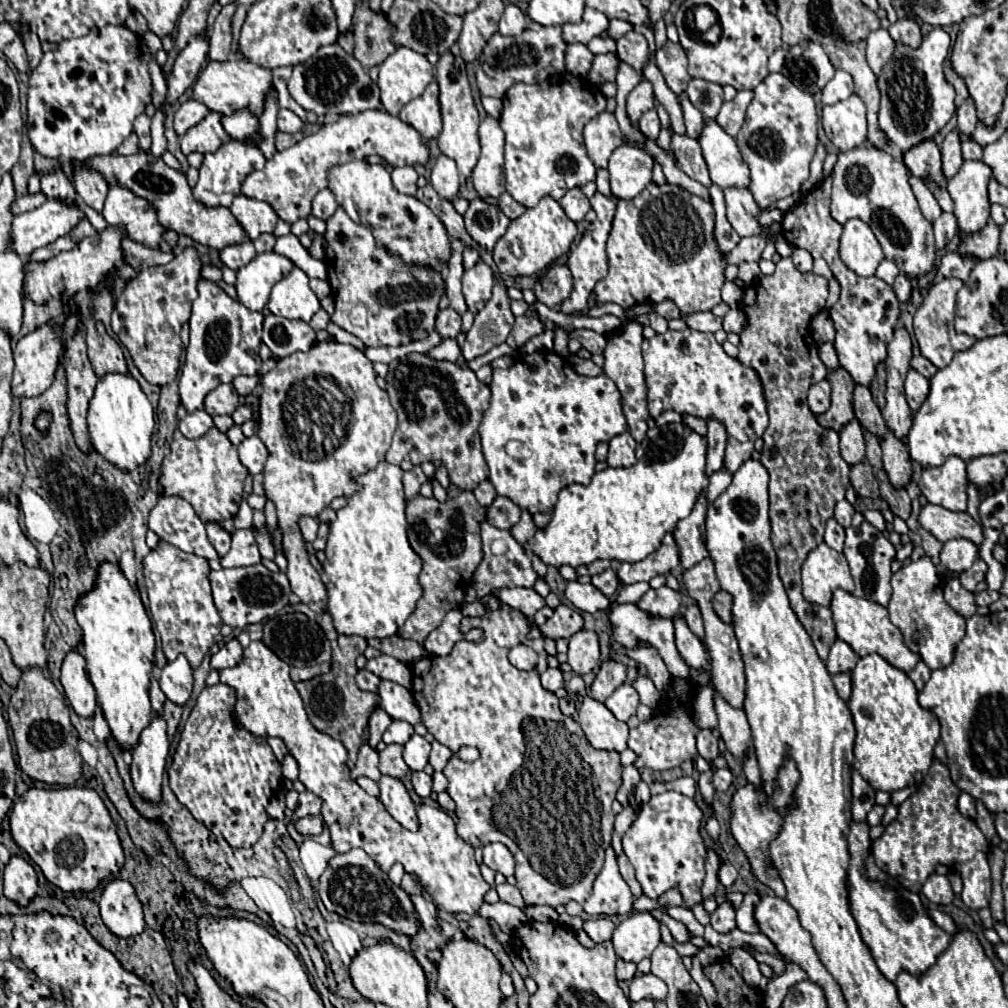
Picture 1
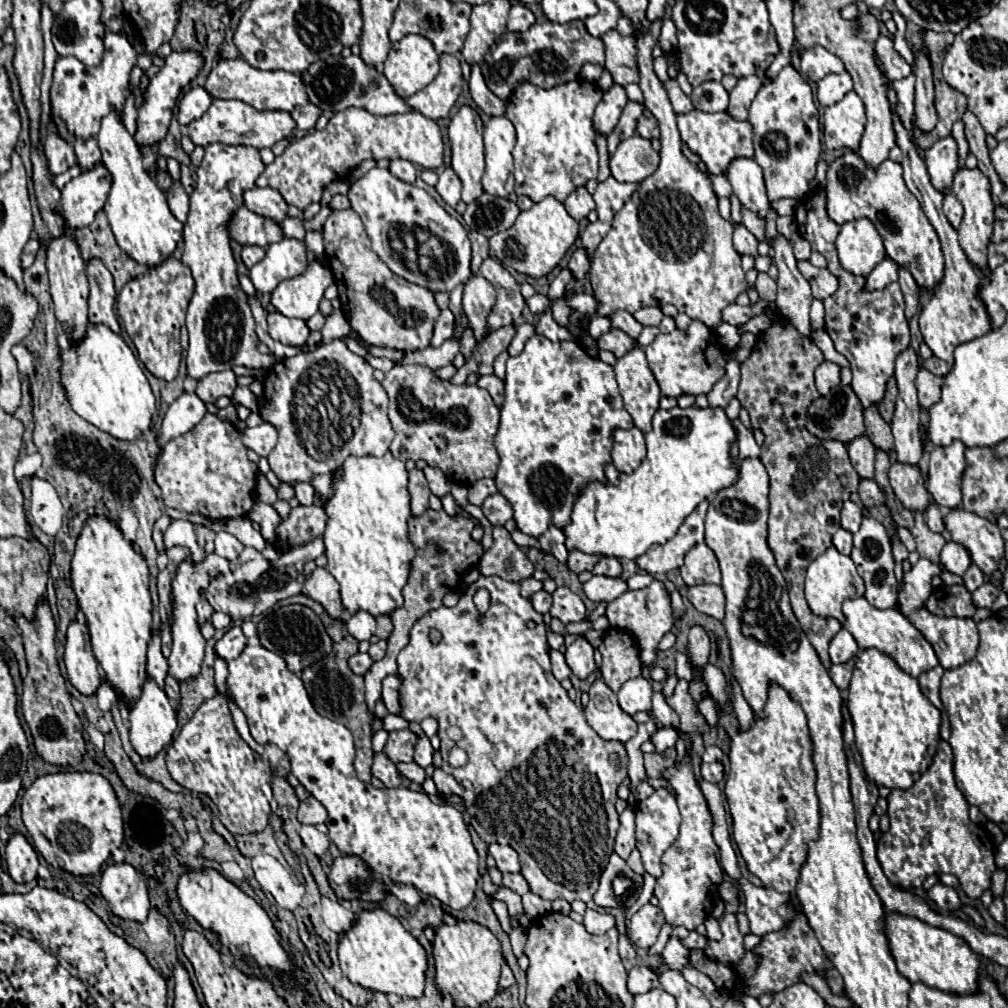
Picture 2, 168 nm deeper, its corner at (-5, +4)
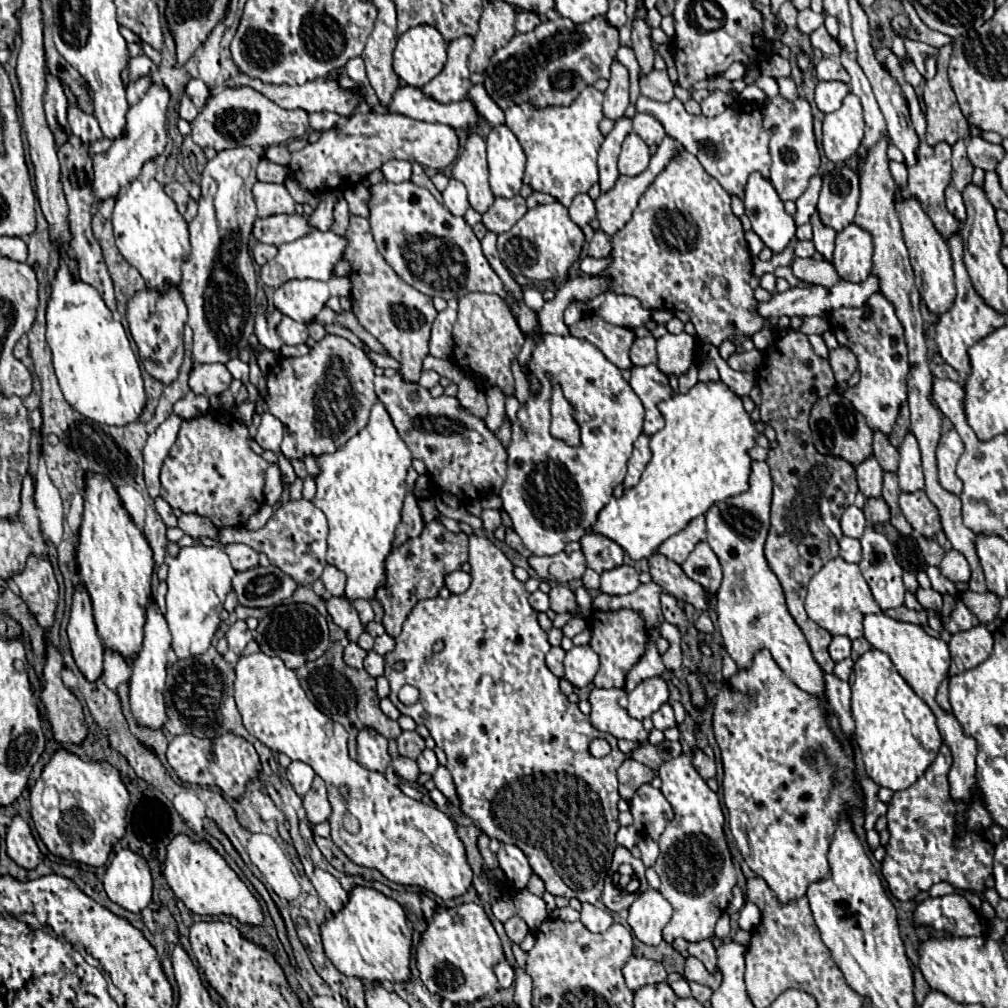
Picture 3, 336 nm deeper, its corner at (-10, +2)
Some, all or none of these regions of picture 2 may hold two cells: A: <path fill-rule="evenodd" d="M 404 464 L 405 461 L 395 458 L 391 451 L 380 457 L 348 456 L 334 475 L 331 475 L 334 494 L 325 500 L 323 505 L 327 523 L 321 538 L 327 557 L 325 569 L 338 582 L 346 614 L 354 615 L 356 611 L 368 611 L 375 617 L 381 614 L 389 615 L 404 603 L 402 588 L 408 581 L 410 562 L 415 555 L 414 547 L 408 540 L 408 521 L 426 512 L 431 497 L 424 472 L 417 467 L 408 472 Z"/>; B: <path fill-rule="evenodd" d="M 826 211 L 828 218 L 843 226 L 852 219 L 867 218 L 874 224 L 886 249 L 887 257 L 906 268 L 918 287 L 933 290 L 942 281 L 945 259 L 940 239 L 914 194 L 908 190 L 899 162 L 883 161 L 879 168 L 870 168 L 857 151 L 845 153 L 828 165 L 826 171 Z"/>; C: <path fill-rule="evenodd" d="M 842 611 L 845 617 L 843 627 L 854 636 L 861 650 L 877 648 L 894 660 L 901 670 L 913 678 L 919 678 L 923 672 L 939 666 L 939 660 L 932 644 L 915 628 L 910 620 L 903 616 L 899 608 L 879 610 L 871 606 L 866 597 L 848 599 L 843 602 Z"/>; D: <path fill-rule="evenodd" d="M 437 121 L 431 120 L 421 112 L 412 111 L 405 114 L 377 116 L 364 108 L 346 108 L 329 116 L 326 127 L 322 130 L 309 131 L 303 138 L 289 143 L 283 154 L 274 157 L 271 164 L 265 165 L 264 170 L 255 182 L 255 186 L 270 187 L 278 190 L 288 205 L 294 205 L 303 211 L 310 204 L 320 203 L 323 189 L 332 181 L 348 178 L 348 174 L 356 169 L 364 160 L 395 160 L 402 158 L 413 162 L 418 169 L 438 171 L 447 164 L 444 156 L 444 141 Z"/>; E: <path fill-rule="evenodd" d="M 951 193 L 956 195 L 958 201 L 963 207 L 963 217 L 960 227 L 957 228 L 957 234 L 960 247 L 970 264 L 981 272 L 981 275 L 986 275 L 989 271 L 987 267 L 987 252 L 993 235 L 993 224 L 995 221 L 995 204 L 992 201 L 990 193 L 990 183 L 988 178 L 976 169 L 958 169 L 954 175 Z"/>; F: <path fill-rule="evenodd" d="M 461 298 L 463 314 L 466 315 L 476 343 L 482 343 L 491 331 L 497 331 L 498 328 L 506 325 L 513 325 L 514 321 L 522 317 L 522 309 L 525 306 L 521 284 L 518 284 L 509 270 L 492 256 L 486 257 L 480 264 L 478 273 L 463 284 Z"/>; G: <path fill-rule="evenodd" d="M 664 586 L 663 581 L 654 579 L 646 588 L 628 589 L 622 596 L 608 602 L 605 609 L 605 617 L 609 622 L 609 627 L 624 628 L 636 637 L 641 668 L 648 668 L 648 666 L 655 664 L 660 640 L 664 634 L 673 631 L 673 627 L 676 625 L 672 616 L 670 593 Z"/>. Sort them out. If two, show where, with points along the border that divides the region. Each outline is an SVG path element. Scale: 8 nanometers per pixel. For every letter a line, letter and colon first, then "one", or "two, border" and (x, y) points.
A: two, border (409, 472), (406, 486), (410, 499), (409, 515), (411, 517)
B: one
C: one
D: one
E: one
F: two, border (477, 273), (495, 289), (496, 293), (494, 304), (486, 317), (487, 328), (490, 331)
G: one

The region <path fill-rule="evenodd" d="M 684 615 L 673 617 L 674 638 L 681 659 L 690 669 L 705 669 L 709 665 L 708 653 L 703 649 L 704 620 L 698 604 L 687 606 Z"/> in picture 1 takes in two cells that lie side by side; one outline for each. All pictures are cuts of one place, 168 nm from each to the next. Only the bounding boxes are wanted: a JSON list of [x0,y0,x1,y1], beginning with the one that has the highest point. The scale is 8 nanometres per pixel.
[[684,604,704,639],[672,613,709,669]]

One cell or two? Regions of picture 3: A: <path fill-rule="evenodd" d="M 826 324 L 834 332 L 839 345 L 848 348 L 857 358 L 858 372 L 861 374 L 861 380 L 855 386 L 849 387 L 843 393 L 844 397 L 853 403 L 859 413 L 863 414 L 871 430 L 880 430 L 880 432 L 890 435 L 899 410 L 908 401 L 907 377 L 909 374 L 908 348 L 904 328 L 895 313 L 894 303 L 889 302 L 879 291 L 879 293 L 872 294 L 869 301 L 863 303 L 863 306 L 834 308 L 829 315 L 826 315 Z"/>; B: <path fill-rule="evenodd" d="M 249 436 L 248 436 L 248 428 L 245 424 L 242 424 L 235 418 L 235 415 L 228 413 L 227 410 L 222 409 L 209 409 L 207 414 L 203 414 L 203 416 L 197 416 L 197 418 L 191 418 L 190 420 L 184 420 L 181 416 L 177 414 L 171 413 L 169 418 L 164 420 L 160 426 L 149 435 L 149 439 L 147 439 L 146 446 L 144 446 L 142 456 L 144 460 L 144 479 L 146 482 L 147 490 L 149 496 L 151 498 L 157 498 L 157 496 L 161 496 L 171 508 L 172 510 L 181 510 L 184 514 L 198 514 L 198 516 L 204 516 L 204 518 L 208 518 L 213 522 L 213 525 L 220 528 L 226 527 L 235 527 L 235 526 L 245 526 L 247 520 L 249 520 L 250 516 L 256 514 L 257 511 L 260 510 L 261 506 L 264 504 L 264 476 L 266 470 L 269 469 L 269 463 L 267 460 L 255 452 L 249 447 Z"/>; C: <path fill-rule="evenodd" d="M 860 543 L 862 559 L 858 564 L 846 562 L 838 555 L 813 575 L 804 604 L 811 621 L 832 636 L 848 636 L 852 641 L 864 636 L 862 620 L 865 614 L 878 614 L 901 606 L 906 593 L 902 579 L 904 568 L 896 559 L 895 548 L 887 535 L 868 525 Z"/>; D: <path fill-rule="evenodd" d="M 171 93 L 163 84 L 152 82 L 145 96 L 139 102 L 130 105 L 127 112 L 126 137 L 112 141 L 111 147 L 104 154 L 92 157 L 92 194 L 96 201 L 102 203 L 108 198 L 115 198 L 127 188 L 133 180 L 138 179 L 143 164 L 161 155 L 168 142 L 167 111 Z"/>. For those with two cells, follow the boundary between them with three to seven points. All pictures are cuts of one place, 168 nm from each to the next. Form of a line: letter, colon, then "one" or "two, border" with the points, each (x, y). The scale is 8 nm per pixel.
A: one
B: two, border (184, 421), (180, 425), (176, 440), (162, 461), (159, 470), (160, 495)
C: two, border (858, 564), (860, 573), (870, 589), (874, 601), (882, 611)
D: one

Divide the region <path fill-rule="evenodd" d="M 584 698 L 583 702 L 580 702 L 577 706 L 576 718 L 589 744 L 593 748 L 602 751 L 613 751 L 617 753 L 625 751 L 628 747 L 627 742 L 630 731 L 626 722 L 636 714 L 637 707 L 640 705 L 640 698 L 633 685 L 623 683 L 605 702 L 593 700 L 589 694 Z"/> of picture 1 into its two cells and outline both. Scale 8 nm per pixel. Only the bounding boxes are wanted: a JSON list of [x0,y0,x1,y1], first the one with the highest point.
[[604,683,640,723],[577,694,630,753]]

